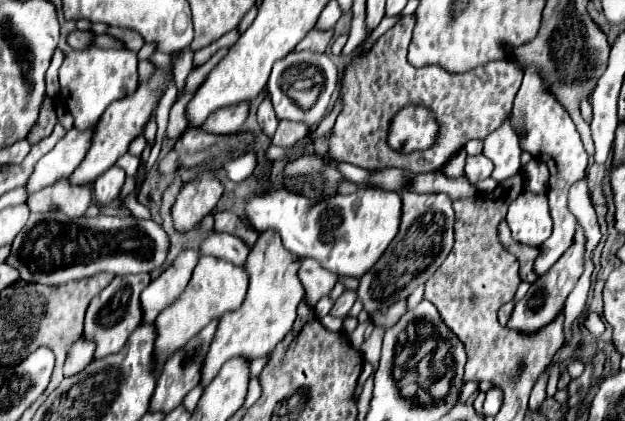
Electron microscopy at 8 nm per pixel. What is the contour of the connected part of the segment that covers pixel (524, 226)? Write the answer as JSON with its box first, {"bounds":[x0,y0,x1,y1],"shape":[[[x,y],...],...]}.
{"bounds":[507,191,553,247],"shape":[[[523,191],[517,201],[509,205],[507,225],[515,241],[529,247],[539,247],[549,237],[553,225],[549,217],[547,197]]]}

